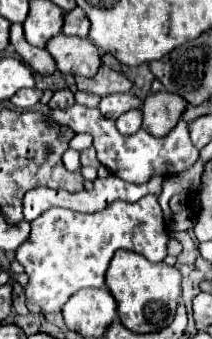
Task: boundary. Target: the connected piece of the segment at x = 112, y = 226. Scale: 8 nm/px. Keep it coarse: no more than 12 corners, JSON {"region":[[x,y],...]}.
{"region":[[158,195],[94,215],[56,207],[16,259],[30,313],[104,285],[118,249],[162,261]]}

